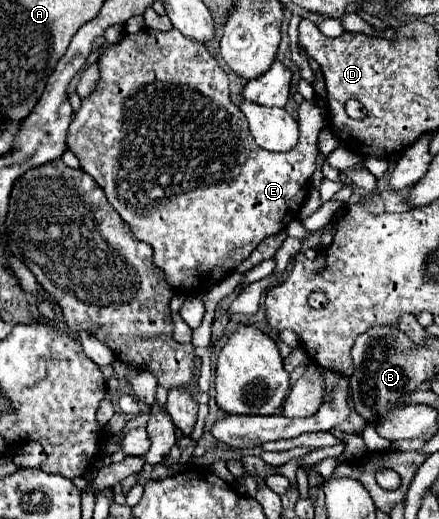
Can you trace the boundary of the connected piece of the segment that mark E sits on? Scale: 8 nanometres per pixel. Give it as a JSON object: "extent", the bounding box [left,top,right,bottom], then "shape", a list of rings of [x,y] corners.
{"extent":[68,27,326,295],"shape":[[[144,27],[134,35],[124,35],[120,41],[106,45],[102,49],[98,57],[98,67],[100,67],[100,81],[96,89],[86,99],[82,99],[80,109],[74,113],[74,119],[70,123],[68,149],[78,157],[80,169],[88,173],[102,187],[104,193],[108,193],[106,199],[118,211],[122,221],[130,227],[134,239],[152,245],[152,251],[154,251],[152,261],[160,271],[164,271],[166,283],[170,283],[170,287],[176,291],[188,291],[184,295],[202,295],[212,285],[226,279],[226,275],[232,273],[244,259],[248,259],[260,241],[284,231],[288,223],[298,217],[298,211],[308,197],[310,175],[316,171],[316,157],[320,153],[318,133],[326,125],[326,117],[320,113],[320,107],[316,101],[304,101],[298,109],[298,125],[300,125],[298,145],[288,153],[272,153],[258,147],[254,137],[248,131],[248,121],[244,113],[240,113],[240,109],[230,99],[230,83],[228,83],[226,71],[206,51],[206,47],[198,43],[190,43],[190,39],[186,39],[178,29],[162,33],[162,31]]]}

